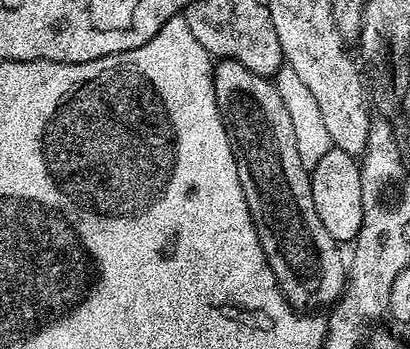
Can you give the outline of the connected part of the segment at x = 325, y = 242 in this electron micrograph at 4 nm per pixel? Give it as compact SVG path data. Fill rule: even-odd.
M223 58L213 67L213 91L235 156L239 184L277 286L298 312L332 307L345 289L347 262L315 212L310 171L299 160L294 125L275 82Z

